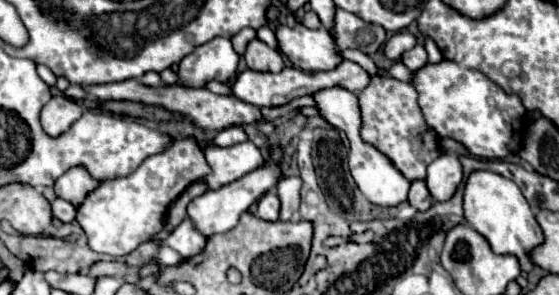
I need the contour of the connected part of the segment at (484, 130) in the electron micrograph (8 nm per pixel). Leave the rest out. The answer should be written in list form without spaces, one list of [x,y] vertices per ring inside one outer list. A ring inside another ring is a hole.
[[[441,61],[415,71],[413,87],[419,93],[419,105],[427,123],[441,137],[451,137],[463,143],[473,155],[485,159],[501,159],[507,157],[509,151],[517,151],[521,141],[519,121],[527,111],[519,95],[505,93],[481,71],[461,67],[453,61]]]

